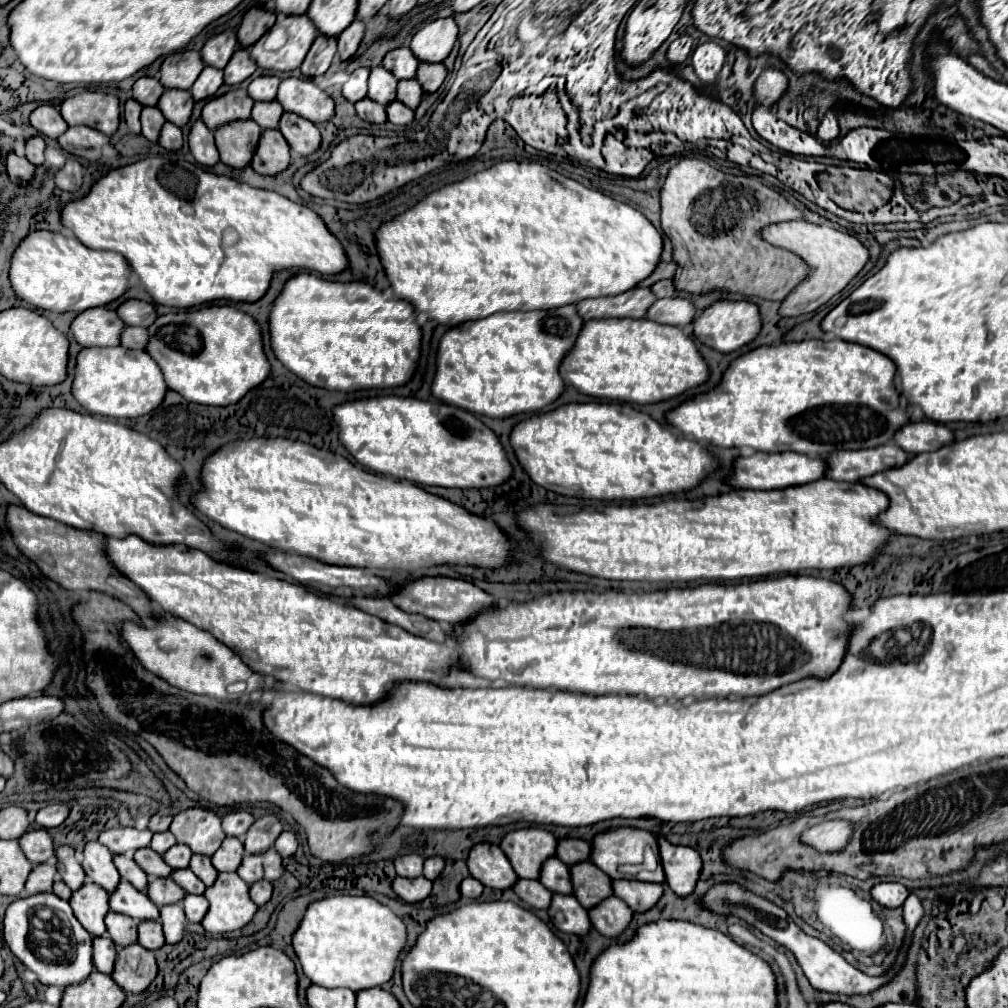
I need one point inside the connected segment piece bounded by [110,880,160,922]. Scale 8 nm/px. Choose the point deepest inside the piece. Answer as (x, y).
(127, 900)

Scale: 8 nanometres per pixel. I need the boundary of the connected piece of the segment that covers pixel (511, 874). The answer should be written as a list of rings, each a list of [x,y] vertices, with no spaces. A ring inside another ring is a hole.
[[[478,844],[468,858],[470,874],[484,886],[494,890],[508,890],[518,882],[518,874],[510,866],[506,854],[494,844]]]

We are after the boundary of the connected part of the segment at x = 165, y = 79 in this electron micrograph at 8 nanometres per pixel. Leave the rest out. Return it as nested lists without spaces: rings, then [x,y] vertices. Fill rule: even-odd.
[[[186,50],[168,56],[160,68],[160,84],[166,90],[190,90],[194,80],[204,70],[204,62],[198,52]]]

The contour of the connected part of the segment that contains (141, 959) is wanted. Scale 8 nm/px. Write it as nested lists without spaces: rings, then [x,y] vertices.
[[[132,944],[118,950],[116,968],[112,980],[126,992],[140,994],[144,992],[158,974],[156,956],[150,950],[144,950],[140,944]]]

